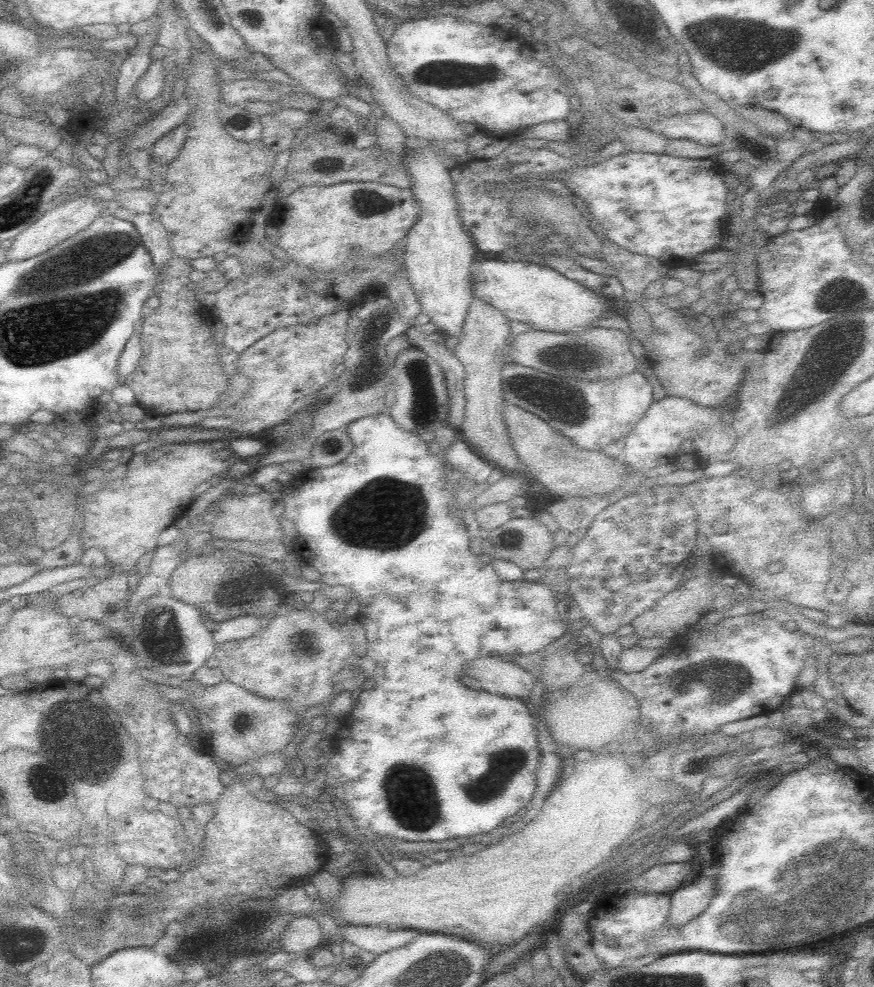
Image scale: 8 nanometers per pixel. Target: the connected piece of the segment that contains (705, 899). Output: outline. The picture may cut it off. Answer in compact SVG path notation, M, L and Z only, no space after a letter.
M701 876L676 888L668 913L669 926L682 926L704 912L715 893L715 879Z

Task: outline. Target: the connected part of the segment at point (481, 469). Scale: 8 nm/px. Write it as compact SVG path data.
M461 437L448 446L448 450L442 454L442 458L466 478L476 478L478 481L483 482L487 482L491 472L496 467L480 454L472 452Z

